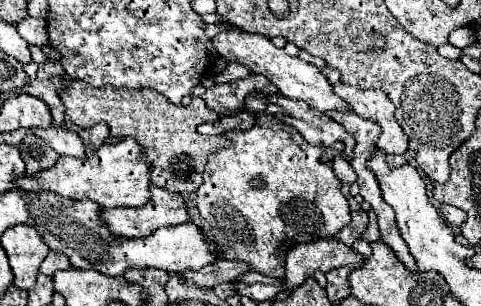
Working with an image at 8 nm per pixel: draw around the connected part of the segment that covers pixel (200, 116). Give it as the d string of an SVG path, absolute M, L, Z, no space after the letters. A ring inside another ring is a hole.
M70 82L58 92L64 104L66 116L80 128L92 128L98 122L106 122L110 136L116 138L138 138L146 148L146 156L154 164L154 184L176 194L194 194L202 184L206 160L216 148L228 146L230 140L224 136L200 136L196 128L204 122L216 122L220 116L206 108L202 98L192 96L192 102L184 108L170 106L156 90L126 90L114 86L92 88L84 82ZM158 158L158 162L154 162Z

